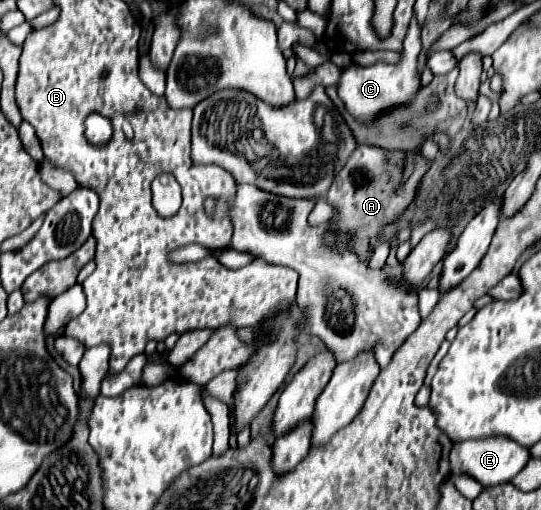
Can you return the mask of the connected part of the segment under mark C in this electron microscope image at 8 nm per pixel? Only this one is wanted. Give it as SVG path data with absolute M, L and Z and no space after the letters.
M413 16L411 28L405 36L403 42L403 58L397 64L385 64L377 62L371 66L347 66L343 70L343 76L337 84L339 98L345 102L347 110L365 122L371 122L375 116L379 116L383 110L397 106L397 104L407 104L411 96L419 88L419 74L417 74L417 54L421 50L421 28L417 26L417 20Z

